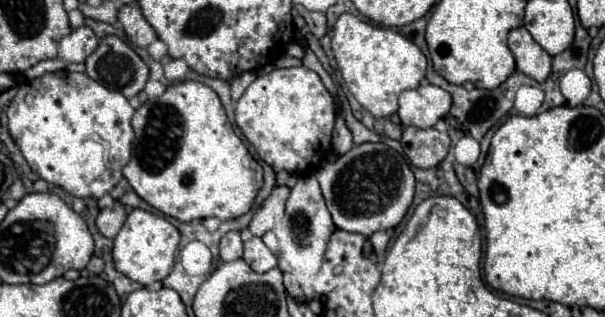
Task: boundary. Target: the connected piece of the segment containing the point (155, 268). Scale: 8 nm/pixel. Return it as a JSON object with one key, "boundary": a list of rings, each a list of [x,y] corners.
{"boundary":[[[134,209],[128,215],[128,219],[122,225],[116,239],[113,240],[113,262],[122,275],[148,287],[156,281],[162,281],[172,271],[174,261],[176,261],[178,243],[180,243],[180,233],[168,219],[164,219],[156,213],[144,211],[144,209]]]}

